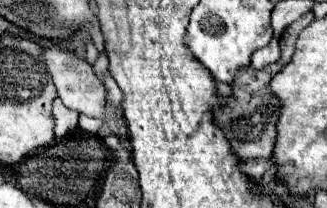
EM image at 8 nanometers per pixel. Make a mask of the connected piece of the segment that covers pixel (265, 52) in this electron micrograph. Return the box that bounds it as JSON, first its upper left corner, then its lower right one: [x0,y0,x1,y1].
[250,39,280,69]

